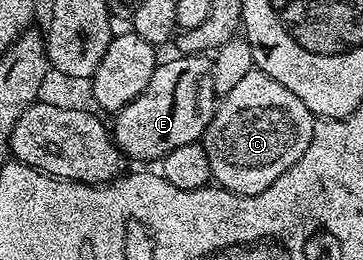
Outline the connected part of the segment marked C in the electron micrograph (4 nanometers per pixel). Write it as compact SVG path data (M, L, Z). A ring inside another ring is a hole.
M254 68L218 101L211 124L207 124L205 129L203 145L211 164L212 181L232 194L263 192L275 184L275 180L279 180L279 176L283 176L283 172L287 172L287 168L291 168L291 164L295 164L303 152L307 152L314 125L315 115L309 111L307 104L303 104L303 100L299 100L299 96L295 96L295 92L287 92L279 80Z

